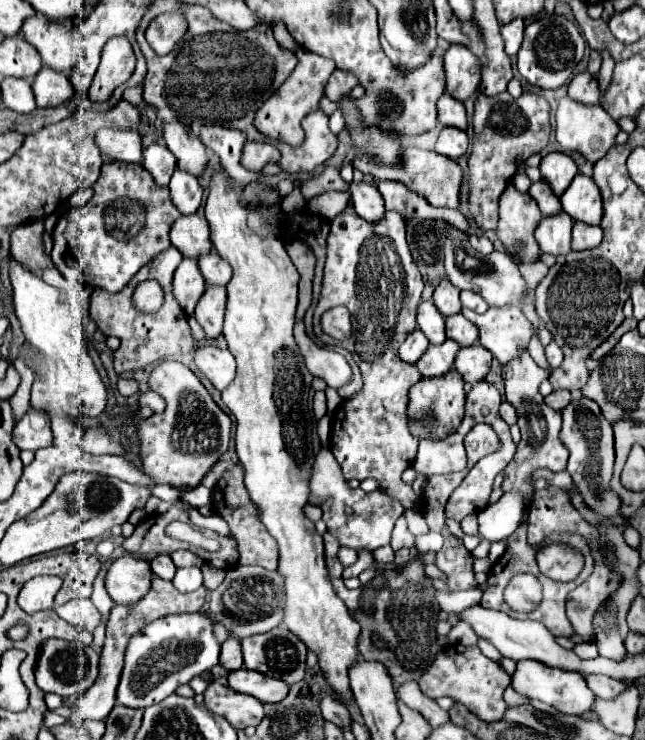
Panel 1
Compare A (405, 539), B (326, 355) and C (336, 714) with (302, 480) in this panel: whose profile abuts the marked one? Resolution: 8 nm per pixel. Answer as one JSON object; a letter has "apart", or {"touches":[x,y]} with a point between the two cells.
{"A":"apart","B":{"touches":[303,361]},"C":{"touches":[338,696]}}

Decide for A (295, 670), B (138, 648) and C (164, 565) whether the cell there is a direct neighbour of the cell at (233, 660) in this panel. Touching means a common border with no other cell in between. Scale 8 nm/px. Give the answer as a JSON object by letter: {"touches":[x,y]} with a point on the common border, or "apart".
{"A":{"touches":[241,652]},"B":{"touches":[219,653]},"C":"apart"}

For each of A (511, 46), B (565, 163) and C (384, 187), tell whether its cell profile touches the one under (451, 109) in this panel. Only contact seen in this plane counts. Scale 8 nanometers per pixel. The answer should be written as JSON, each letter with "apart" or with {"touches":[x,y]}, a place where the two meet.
{"A":"apart","B":"apart","C":"apart"}

